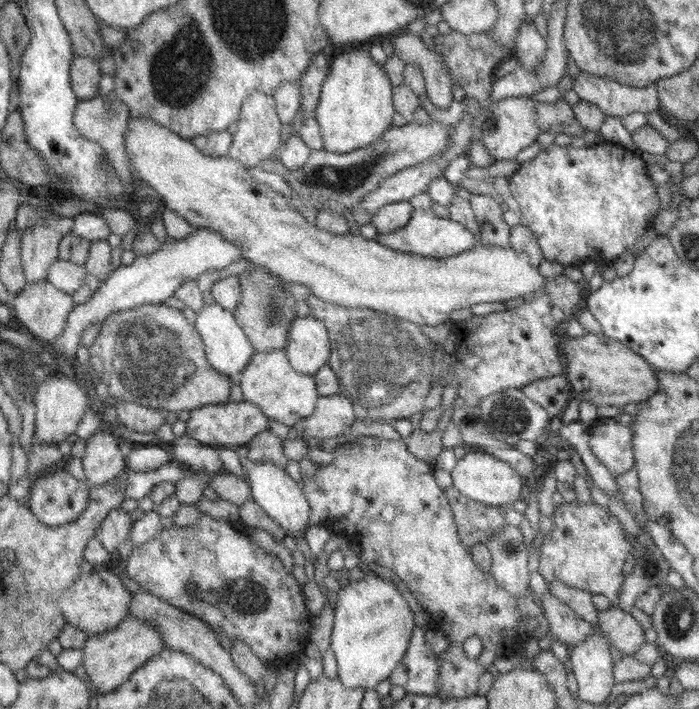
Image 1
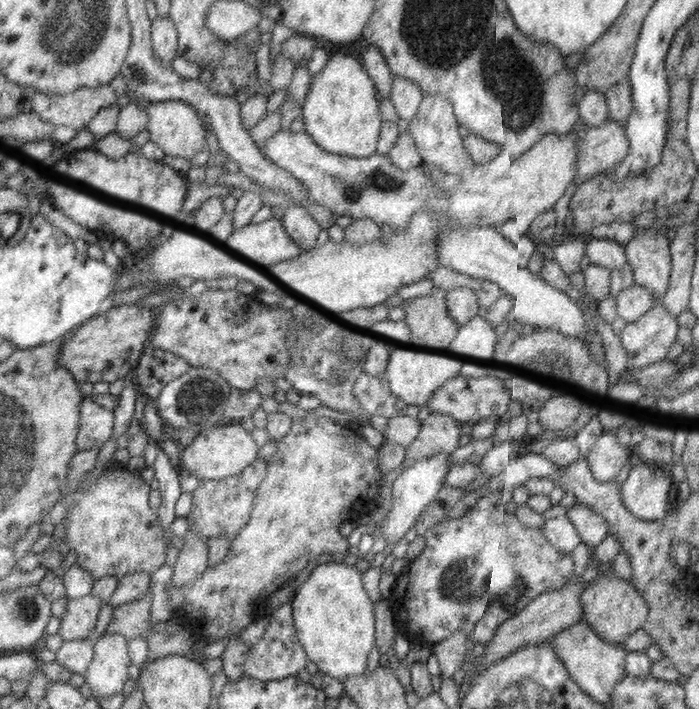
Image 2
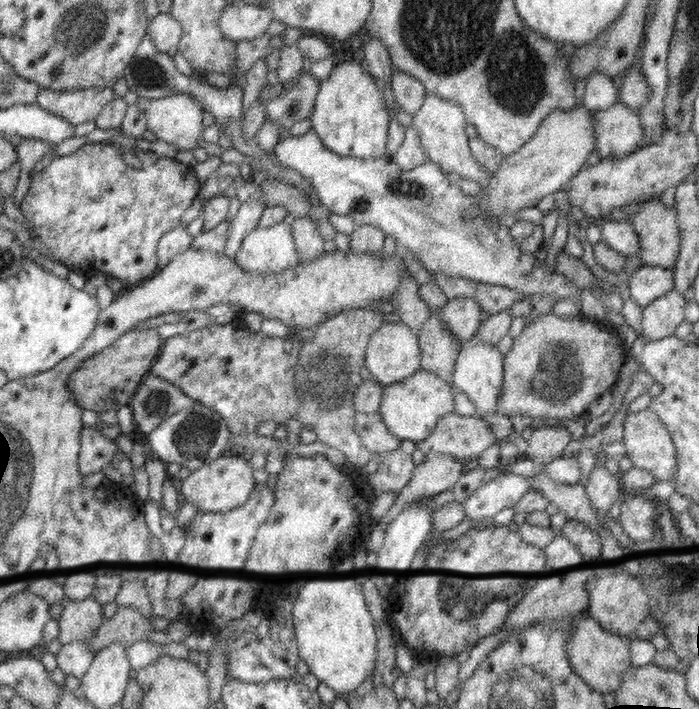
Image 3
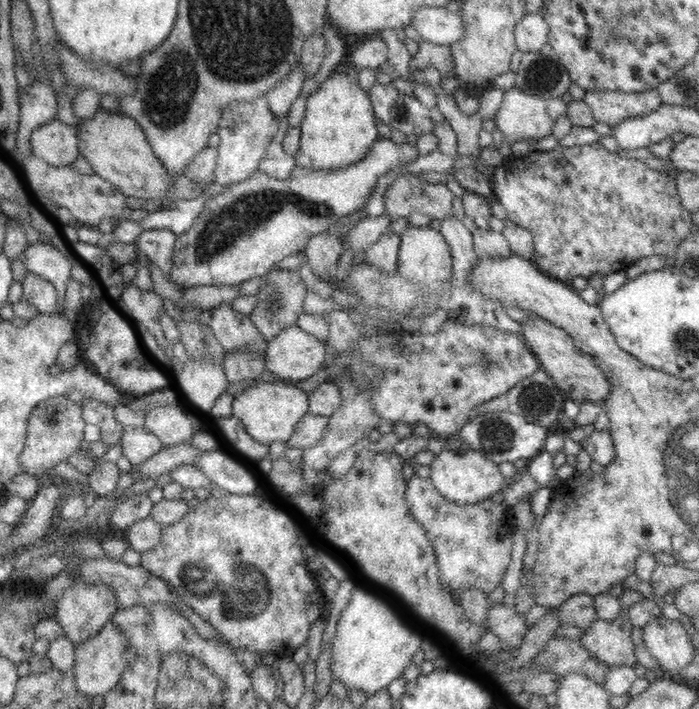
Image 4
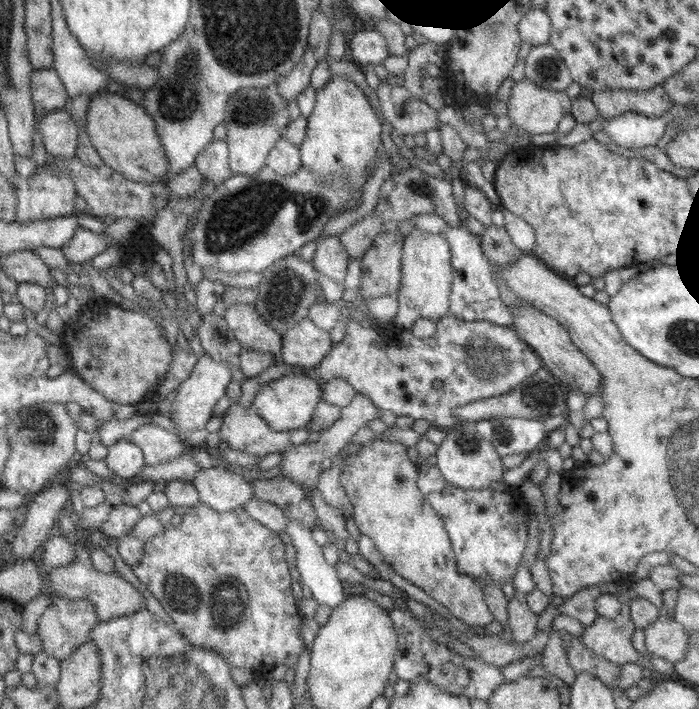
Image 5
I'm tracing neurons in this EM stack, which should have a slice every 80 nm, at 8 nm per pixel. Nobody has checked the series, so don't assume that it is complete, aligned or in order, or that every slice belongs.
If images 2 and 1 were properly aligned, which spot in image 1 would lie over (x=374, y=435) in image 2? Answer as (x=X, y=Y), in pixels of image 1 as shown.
(x=328, y=456)

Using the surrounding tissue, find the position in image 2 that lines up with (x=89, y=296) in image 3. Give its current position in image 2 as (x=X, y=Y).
(x=96, y=263)

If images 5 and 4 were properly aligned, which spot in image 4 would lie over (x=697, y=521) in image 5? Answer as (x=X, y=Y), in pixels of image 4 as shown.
(x=694, y=524)

